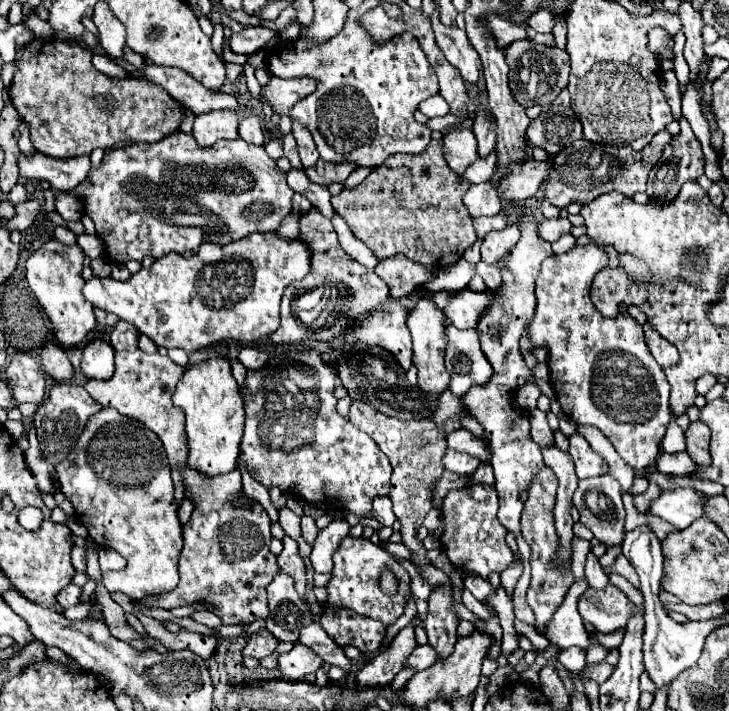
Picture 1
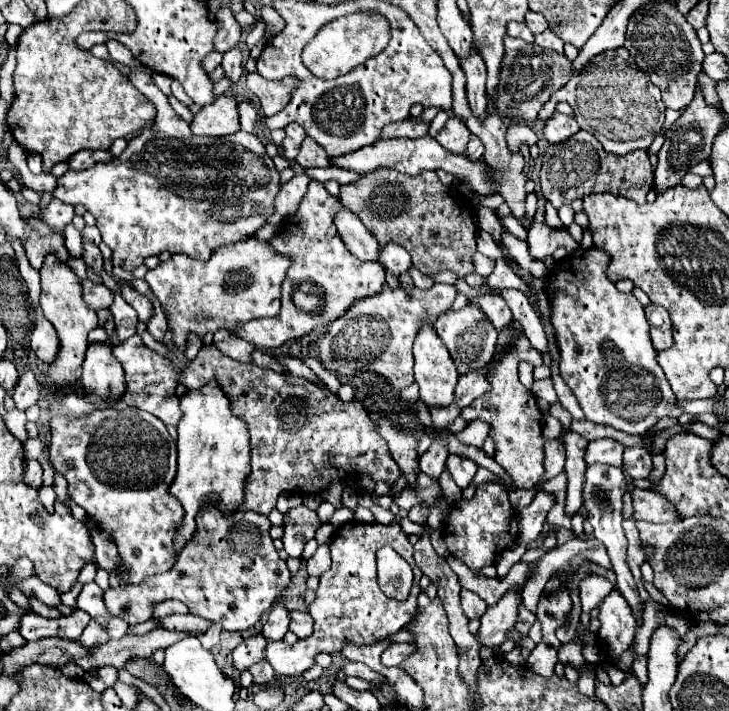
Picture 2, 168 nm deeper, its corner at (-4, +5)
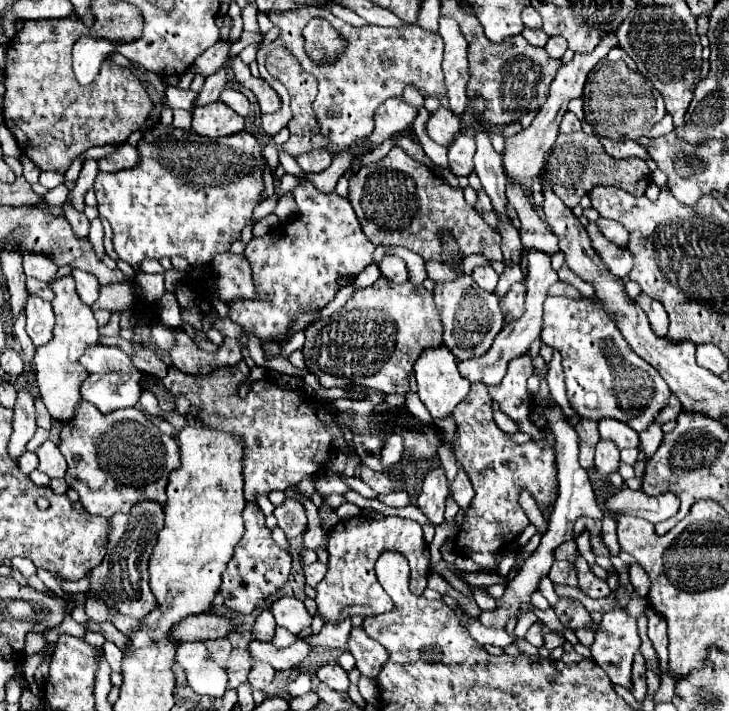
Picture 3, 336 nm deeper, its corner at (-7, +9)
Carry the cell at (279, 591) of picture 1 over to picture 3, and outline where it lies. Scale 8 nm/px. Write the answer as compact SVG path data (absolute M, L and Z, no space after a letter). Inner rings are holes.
M265 609L258 615L252 627L252 637L260 641L272 641L274 633L276 633L276 621L270 609Z

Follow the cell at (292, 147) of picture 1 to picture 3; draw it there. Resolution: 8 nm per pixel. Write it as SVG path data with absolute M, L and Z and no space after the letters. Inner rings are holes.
M282 47L270 51L270 55L268 55L268 59L266 59L266 67L268 67L270 75L278 77L278 79L284 83L284 87L288 89L288 93L290 93L290 97L292 97L292 119L290 119L290 123L288 123L290 139L282 145L282 149L284 149L288 155L298 157L298 155L302 155L302 153L306 153L306 151L310 151L310 149L324 147L326 143L324 143L324 139L322 139L322 135L320 135L320 131L318 131L318 123L316 123L314 113L312 113L312 101L314 101L314 97L316 97L316 85L318 85L316 79L314 79L314 75L308 75L306 71L302 71L302 67L300 67L300 63L294 59L294 55L290 55L290 51L282 51Z

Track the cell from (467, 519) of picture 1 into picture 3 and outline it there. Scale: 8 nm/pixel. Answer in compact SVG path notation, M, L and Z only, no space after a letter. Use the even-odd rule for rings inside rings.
M472 383L470 393L456 407L454 417L458 425L456 459L466 469L476 491L460 525L456 547L482 569L496 569L494 553L514 543L528 525L528 517L518 505L518 491L530 491L541 511L548 503L556 501L556 457L546 441L514 443L496 427L492 419L492 399L484 383Z

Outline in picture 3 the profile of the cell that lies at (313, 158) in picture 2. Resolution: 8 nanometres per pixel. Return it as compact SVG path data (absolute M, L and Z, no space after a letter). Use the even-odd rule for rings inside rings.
M312 149L308 153L298 155L296 161L302 167L302 171L306 171L306 173L318 173L318 171L324 171L332 163L332 155L326 149Z

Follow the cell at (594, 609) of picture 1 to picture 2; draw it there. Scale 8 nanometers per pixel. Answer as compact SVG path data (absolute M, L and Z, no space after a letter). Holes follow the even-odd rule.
M617 589L611 591L607 599L603 599L599 609L601 609L597 617L601 621L599 639L605 651L615 661L623 651L627 651L633 645L633 637L637 629L635 617L631 615L631 607L627 607L627 601L623 599L623 595L619 595Z

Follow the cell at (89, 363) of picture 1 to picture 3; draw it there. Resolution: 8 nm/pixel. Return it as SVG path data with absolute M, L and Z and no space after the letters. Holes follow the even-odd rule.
M92 345L80 357L80 365L88 371L86 383L82 383L82 399L98 407L102 413L134 407L138 403L140 393L142 393L142 387L140 387L142 373L134 367L130 355L122 351L120 347Z

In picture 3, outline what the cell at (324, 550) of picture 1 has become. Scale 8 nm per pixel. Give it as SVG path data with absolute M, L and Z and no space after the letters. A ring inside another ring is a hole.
M312 563L312 565L304 565L304 575L306 575L306 585L310 587L316 587L320 583L320 579L326 575L328 571L328 565L326 563Z

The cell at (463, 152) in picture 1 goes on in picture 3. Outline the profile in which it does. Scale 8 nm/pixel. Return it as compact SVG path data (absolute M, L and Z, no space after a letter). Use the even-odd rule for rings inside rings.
M440 107L430 117L426 129L428 129L428 135L432 141L436 141L442 147L448 147L458 137L458 133L462 131L462 123L460 123L460 117L454 115L450 109Z

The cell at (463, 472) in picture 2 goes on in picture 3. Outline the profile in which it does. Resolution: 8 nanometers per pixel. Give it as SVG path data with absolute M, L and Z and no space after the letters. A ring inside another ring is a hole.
M462 467L458 469L458 475L456 475L454 483L452 483L452 497L464 509L468 509L468 505L470 505L470 501L474 497L474 489L472 489L472 483L468 479L468 473Z

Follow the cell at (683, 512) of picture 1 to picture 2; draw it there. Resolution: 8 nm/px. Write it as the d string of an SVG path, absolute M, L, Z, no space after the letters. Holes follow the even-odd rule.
M633 489L633 519L649 523L673 523L677 521L675 507L653 489Z

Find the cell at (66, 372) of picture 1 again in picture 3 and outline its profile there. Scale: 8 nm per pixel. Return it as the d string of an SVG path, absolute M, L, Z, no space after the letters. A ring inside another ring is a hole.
M30 295L26 301L26 333L30 335L32 343L36 347L48 343L52 339L52 329L54 329L54 313L52 305L40 297Z

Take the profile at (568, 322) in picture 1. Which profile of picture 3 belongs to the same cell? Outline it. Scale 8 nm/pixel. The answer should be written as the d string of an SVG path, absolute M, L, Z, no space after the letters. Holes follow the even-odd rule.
M548 297L544 301L542 341L560 349L568 399L580 417L592 421L606 417L618 419L640 433L648 429L656 415L666 407L670 389L660 373L630 349L602 303L598 299L590 301Z

